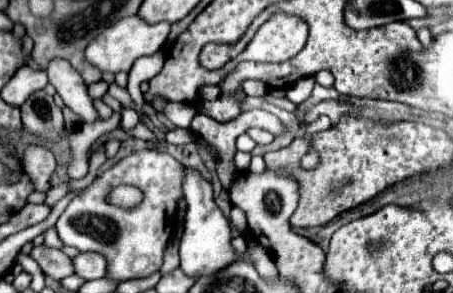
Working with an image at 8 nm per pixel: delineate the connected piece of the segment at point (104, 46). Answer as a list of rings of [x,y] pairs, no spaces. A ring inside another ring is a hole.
[[[140,16],[120,18],[114,24],[110,24],[106,30],[102,30],[100,36],[96,36],[88,44],[86,58],[88,58],[88,62],[92,62],[102,72],[112,72],[112,74],[116,74],[116,72],[128,72],[132,68],[132,64],[134,64],[136,58],[150,56],[150,54],[158,52],[162,48],[162,44],[166,42],[168,34],[170,34],[170,22],[148,24]]]

